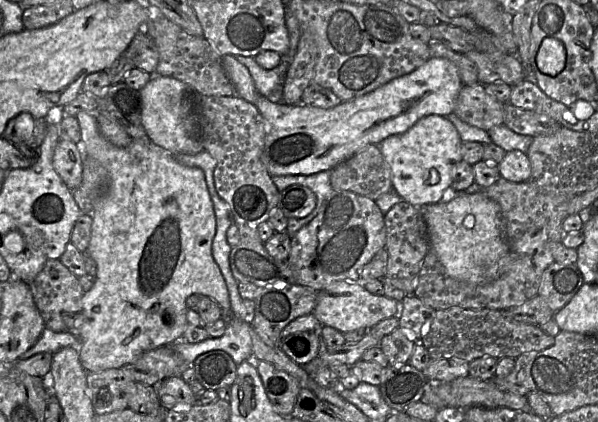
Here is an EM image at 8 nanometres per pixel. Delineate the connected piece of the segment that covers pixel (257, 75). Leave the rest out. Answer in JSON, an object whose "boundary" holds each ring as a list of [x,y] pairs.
{"boundary":[[[233,56],[248,68],[255,87],[262,96],[268,97],[274,91],[276,92],[278,89],[281,89],[283,77],[288,67],[287,60],[284,57],[282,57],[282,61],[278,66],[267,70],[259,66],[253,57]]]}

